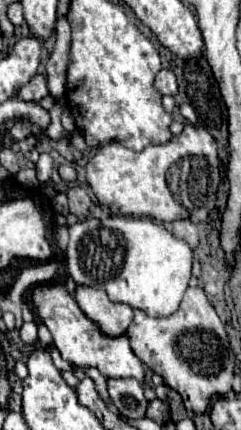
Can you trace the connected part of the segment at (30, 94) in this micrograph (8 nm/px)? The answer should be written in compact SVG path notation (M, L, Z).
M37 74L27 86L23 86L19 90L19 100L31 100L31 102L39 102L41 98L45 98L49 94L47 90L47 76L43 74Z

